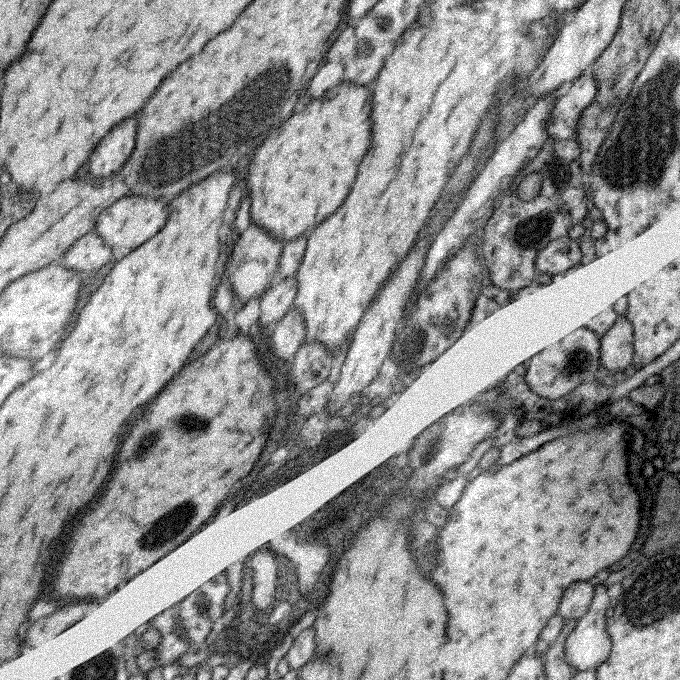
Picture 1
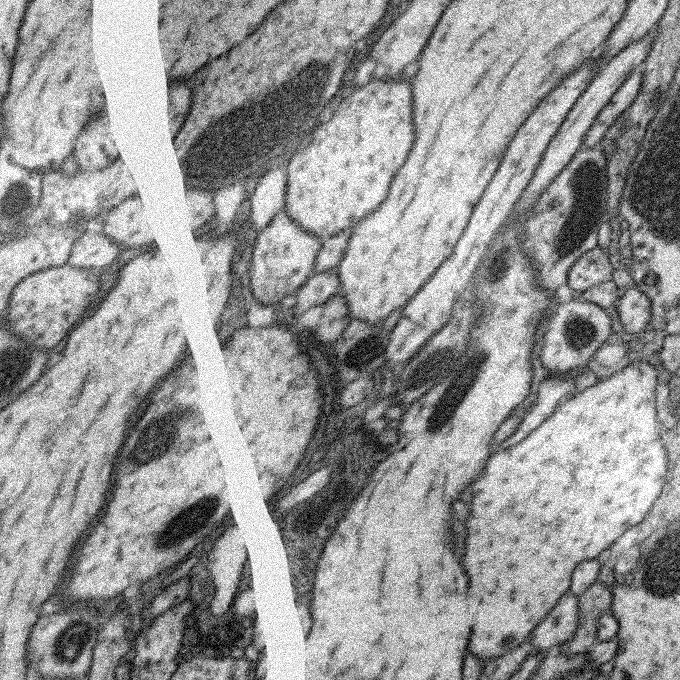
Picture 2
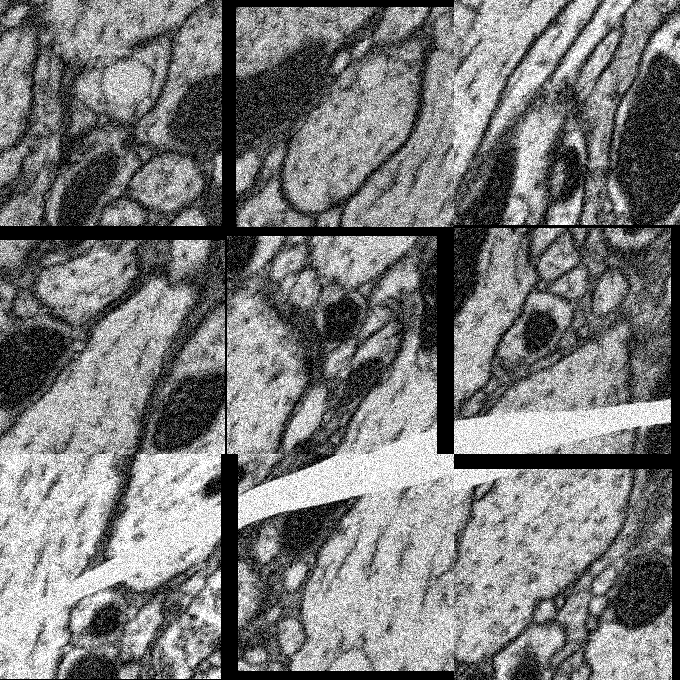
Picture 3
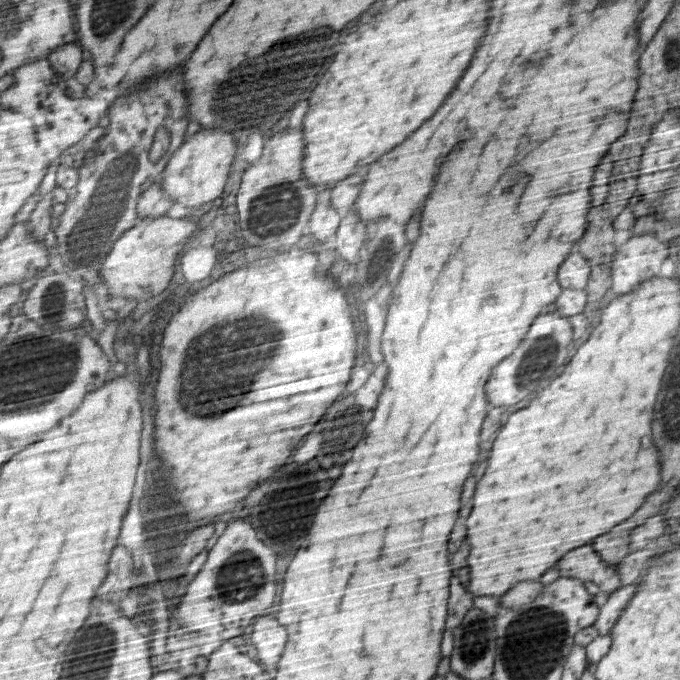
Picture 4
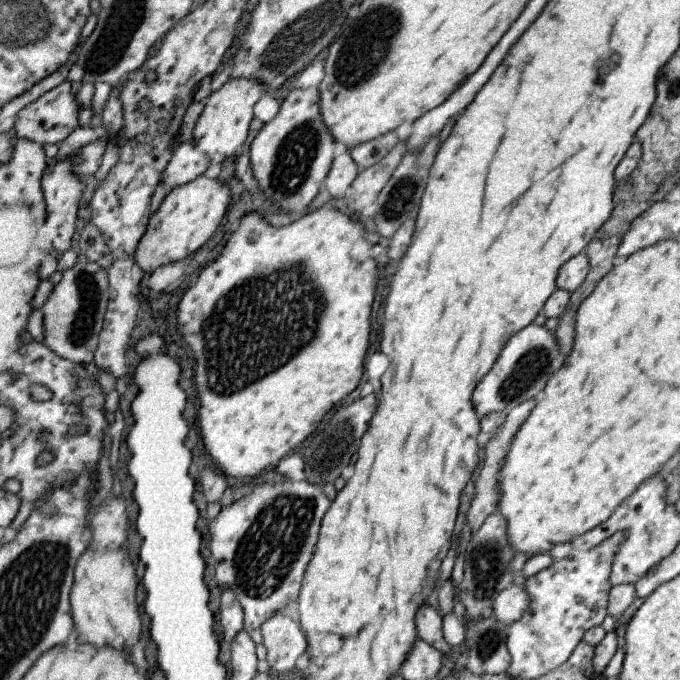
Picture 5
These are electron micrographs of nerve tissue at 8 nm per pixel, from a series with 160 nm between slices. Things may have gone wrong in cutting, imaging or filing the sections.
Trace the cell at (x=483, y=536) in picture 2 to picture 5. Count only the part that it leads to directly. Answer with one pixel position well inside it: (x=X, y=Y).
(x=624, y=401)

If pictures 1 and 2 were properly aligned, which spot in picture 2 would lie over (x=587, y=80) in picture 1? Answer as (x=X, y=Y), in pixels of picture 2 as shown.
(x=621, y=91)

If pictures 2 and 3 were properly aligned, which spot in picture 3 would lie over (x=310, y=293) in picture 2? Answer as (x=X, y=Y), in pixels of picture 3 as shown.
(x=273, y=289)

